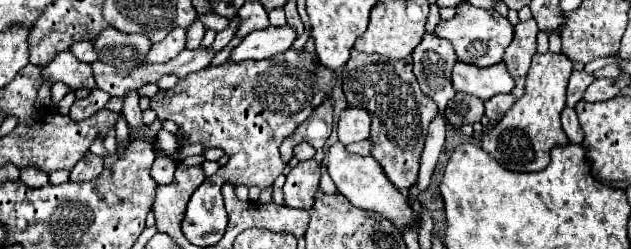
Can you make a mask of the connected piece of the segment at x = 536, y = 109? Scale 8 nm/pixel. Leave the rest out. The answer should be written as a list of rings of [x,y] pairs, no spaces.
[[[535,54],[527,84],[525,96],[519,98],[513,108],[501,118],[501,122],[481,136],[481,148],[489,152],[503,168],[513,172],[539,172],[549,164],[551,148],[567,144],[567,136],[561,128],[561,112],[565,108],[567,80],[571,76],[573,64],[563,54]]]

